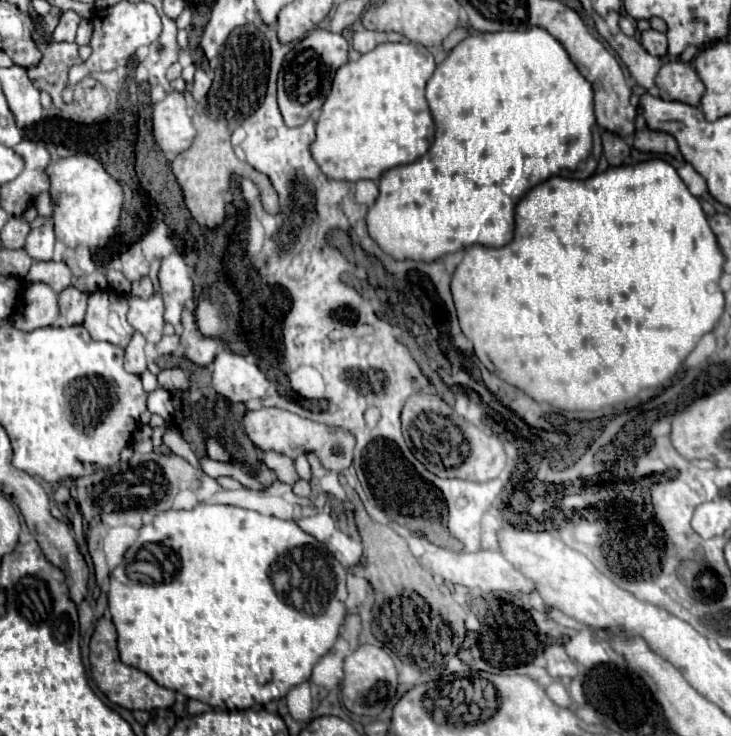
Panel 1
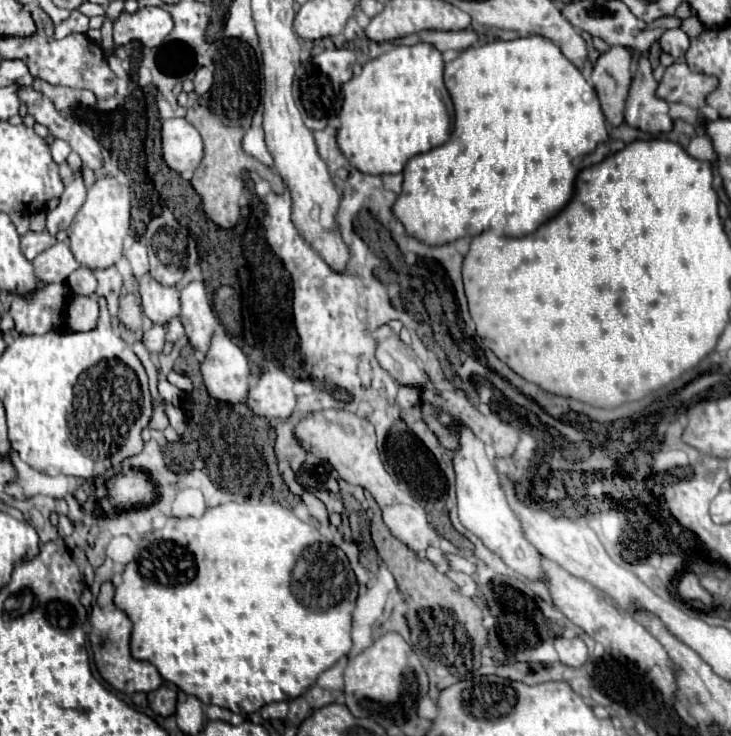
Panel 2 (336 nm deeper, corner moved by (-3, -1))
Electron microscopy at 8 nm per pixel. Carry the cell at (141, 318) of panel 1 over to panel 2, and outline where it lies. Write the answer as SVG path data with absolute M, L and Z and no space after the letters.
M149 273L139 279L139 293L143 299L143 313L157 325L165 325L179 315L179 291L175 287L161 285Z

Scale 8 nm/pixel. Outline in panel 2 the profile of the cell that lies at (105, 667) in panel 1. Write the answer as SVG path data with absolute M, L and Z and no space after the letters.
M103 583L99 597L97 597L97 605L95 611L91 613L91 633L89 633L89 641L91 641L91 649L95 653L95 665L101 673L101 677L113 685L117 691L123 691L127 695L135 693L135 691L155 691L161 683L163 677L159 675L159 671L149 663L149 661L137 661L131 657L129 653L129 639L131 639L131 621L129 617L113 603L113 583Z

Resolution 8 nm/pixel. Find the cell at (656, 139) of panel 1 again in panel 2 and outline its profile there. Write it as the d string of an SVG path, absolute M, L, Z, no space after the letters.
M639 57L623 113L625 121L631 127L637 127L647 133L671 131L673 121L669 117L669 105L655 95L655 89L657 81L653 79L649 59Z

